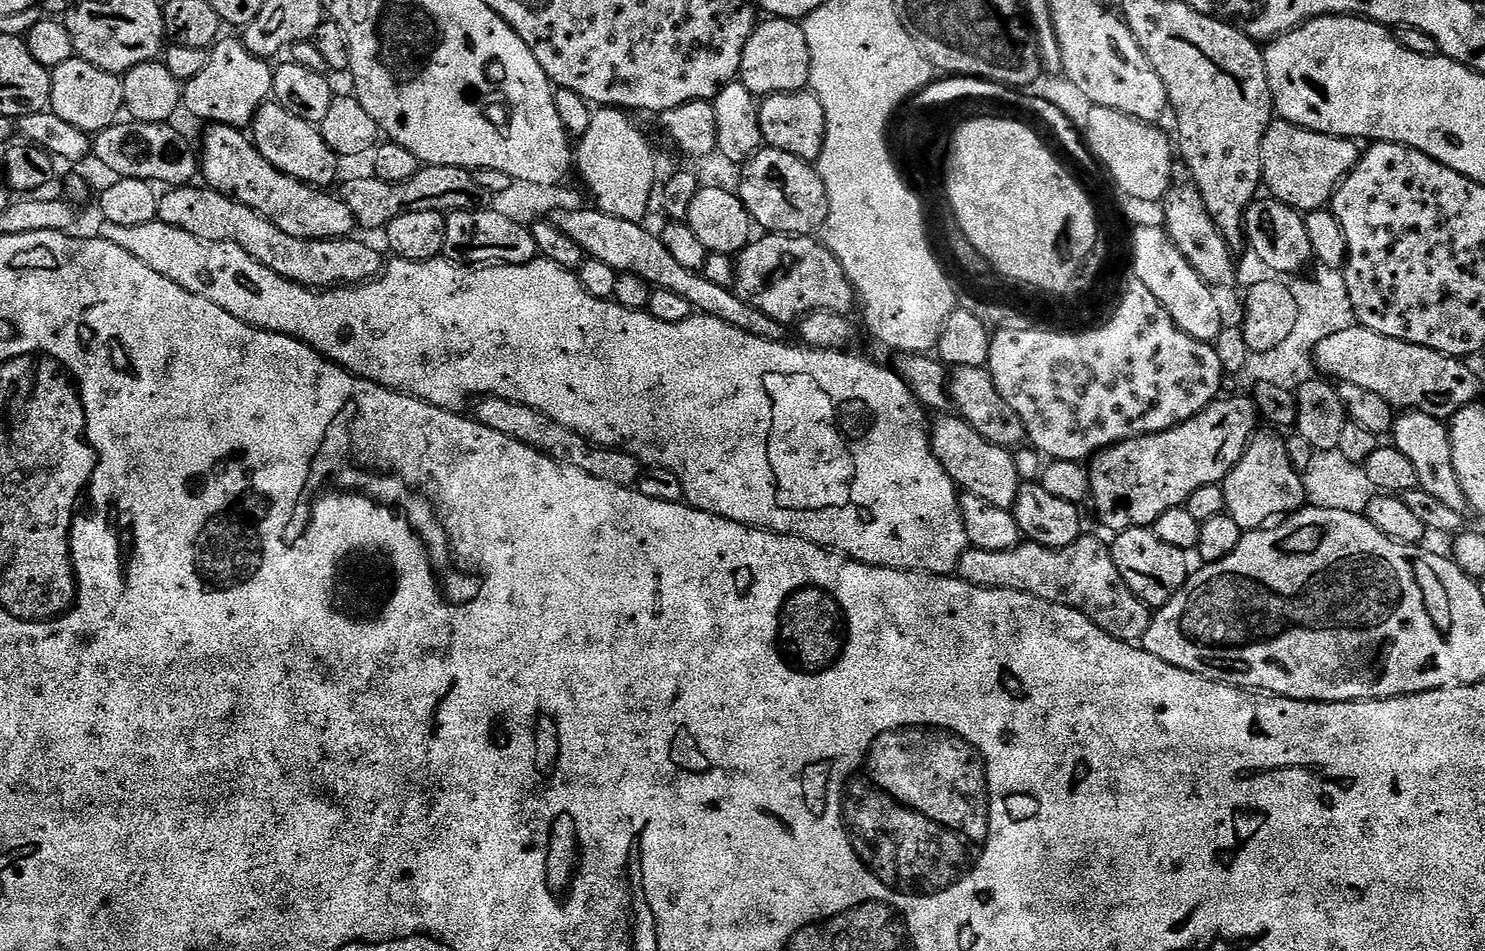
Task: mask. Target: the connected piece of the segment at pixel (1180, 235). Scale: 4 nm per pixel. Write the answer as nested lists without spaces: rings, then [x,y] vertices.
[[[1191,182],[1173,183],[1168,189],[1168,195],[1162,201],[1164,207],[1163,227],[1168,237],[1182,250],[1182,254],[1198,270],[1198,274],[1206,283],[1213,286],[1219,284],[1232,284],[1236,280],[1236,268],[1232,265],[1233,249],[1228,247],[1224,235],[1218,230],[1218,226],[1210,218],[1206,206],[1202,202],[1202,194]]]

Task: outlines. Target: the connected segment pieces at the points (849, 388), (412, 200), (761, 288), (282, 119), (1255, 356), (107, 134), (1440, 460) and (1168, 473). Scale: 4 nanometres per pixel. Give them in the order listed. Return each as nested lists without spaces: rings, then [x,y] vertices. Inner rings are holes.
[[[157,219],[151,220],[146,226],[114,226],[107,222],[101,225],[99,239],[114,242],[114,246],[122,246],[126,254],[134,254],[138,262],[146,262],[146,266],[162,274],[162,278],[170,278],[170,282],[178,282],[182,290],[190,290],[190,294],[198,294],[214,302],[214,306],[222,306],[226,314],[234,314],[234,318],[246,322],[251,328],[261,328],[263,332],[277,332],[301,340],[316,352],[321,352],[328,360],[332,360],[339,368],[345,368],[362,380],[373,380],[392,392],[425,400],[436,408],[445,408],[447,412],[459,413],[463,409],[460,407],[471,396],[497,396],[515,404],[536,408],[546,414],[546,418],[554,418],[554,422],[582,434],[602,448],[622,448],[626,454],[639,460],[641,465],[665,468],[678,474],[684,500],[700,512],[733,520],[747,528],[763,528],[778,532],[781,536],[797,536],[800,540],[809,540],[812,544],[838,552],[841,556],[848,556],[860,564],[869,564],[875,568],[903,568],[906,572],[928,572],[931,576],[952,576],[962,554],[970,546],[960,513],[961,493],[950,474],[946,474],[942,462],[934,458],[930,420],[929,417],[924,417],[924,405],[916,399],[910,386],[895,370],[891,367],[883,368],[880,364],[871,364],[864,356],[852,356],[854,354],[847,351],[817,351],[805,346],[791,348],[788,342],[754,338],[754,334],[746,334],[718,318],[703,314],[693,314],[687,320],[673,324],[658,322],[658,318],[654,318],[646,310],[635,312],[612,300],[599,300],[586,294],[576,272],[567,272],[565,268],[558,266],[558,262],[543,258],[531,260],[522,266],[497,264],[476,267],[453,264],[447,258],[392,258],[387,261],[379,276],[367,282],[355,286],[313,290],[274,274],[274,270],[266,270],[266,266],[250,258],[250,254],[246,254],[246,250],[238,246],[208,244],[205,240],[194,238],[194,234],[186,234],[186,230],[171,228]]]
[[[429,164],[421,167],[410,182],[382,182],[375,175],[360,176],[357,180],[348,180],[344,184],[342,198],[346,206],[350,206],[350,214],[354,214],[357,225],[363,228],[387,229],[388,224],[394,218],[398,218],[407,212],[418,210],[434,210],[435,212],[466,212],[477,207],[476,196],[481,195],[481,190],[476,185],[475,175],[467,168],[458,166],[438,166]]]
[[[764,234],[753,239],[752,243],[735,257],[736,282],[734,291],[737,296],[747,300],[762,314],[770,314],[778,323],[792,326],[810,312],[828,311],[848,314],[858,297],[855,288],[842,270],[838,258],[819,239],[812,236],[789,236],[787,234]]]
[[[269,102],[262,105],[250,125],[250,139],[256,149],[282,174],[290,178],[298,178],[304,184],[313,186],[332,186],[336,180],[336,163],[338,157],[326,146],[319,127],[310,122],[302,122],[302,118],[294,118],[290,110],[282,105]]]
[[[1323,268],[1317,273],[1317,280],[1308,282],[1300,280],[1304,278],[1296,278],[1289,283],[1294,302],[1298,307],[1297,321],[1294,322],[1292,333],[1281,345],[1274,346],[1272,350],[1249,353],[1246,366],[1240,373],[1240,378],[1249,386],[1266,384],[1292,391],[1297,390],[1303,382],[1313,377],[1313,362],[1318,342],[1339,331],[1355,327],[1353,306],[1347,293],[1343,271]],[[1292,348],[1297,349],[1294,351]]]
[[[126,120],[112,124],[93,139],[93,157],[119,179],[146,180],[163,187],[187,187],[200,170],[200,160],[191,141],[169,123],[138,123]]]
[[[1405,411],[1397,415],[1396,422],[1392,425],[1390,440],[1399,452],[1410,458],[1418,474],[1418,485],[1426,494],[1438,498],[1446,506],[1450,506],[1450,510],[1458,510],[1461,514],[1469,511],[1466,494],[1462,494],[1462,486],[1458,486],[1458,474],[1454,474],[1448,429],[1441,421],[1427,416],[1425,412]]]
[[[1251,395],[1226,396],[1213,400],[1210,406],[1194,414],[1194,418],[1170,430],[1156,432],[1152,436],[1135,436],[1122,440],[1091,457],[1086,468],[1090,504],[1096,507],[1096,512],[1100,515],[1101,522],[1109,528],[1109,533],[1125,532],[1127,528],[1151,528],[1158,517],[1166,514],[1166,510],[1187,505],[1194,490],[1220,484],[1227,478],[1232,468],[1243,458],[1252,436],[1258,431],[1258,413],[1256,401]]]

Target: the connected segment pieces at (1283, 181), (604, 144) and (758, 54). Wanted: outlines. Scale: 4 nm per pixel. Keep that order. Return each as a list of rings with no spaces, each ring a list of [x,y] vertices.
[[[1280,118],[1270,125],[1262,142],[1262,184],[1269,188],[1271,199],[1281,200],[1283,204],[1289,204],[1301,214],[1317,212],[1331,201],[1336,188],[1349,174],[1352,167],[1359,162],[1362,148],[1355,139],[1343,136],[1328,136],[1324,132],[1312,132],[1308,128],[1300,128],[1296,124],[1289,124],[1287,120]]]
[[[607,106],[593,111],[590,127],[576,146],[576,168],[596,196],[599,211],[641,223],[654,198],[656,160],[645,136],[627,116],[625,111]]]
[[[768,18],[757,23],[751,38],[742,50],[739,83],[757,98],[777,96],[783,92],[802,92],[809,87],[810,46],[803,27],[794,20]]]

